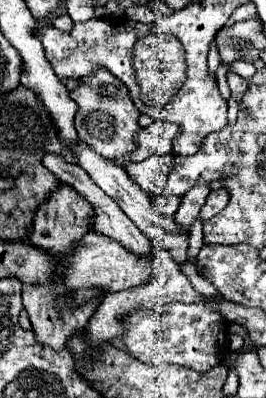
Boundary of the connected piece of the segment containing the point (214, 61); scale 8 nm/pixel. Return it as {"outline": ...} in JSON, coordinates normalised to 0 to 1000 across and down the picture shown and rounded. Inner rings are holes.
{"outline":[[[797,103],[782,128],[782,176],[786,176],[786,186],[801,196],[812,196],[812,176],[827,161],[831,161],[831,148],[823,141],[812,108],[808,103]]]}

